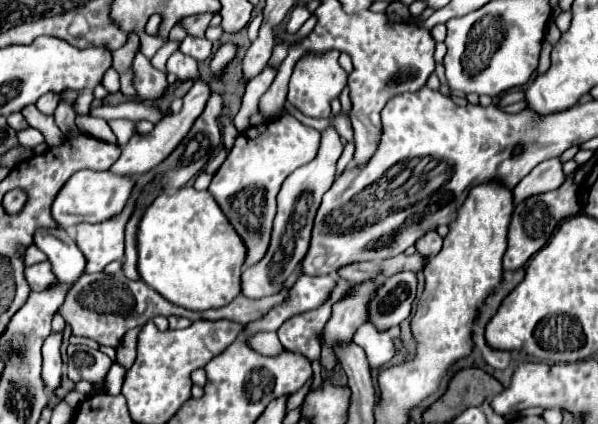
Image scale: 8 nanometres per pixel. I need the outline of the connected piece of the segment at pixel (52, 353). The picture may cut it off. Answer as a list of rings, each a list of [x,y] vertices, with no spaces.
[[[51,333],[43,343],[43,369],[41,369],[41,379],[45,383],[45,391],[49,391],[49,397],[61,385],[61,365],[63,365],[61,333]]]

